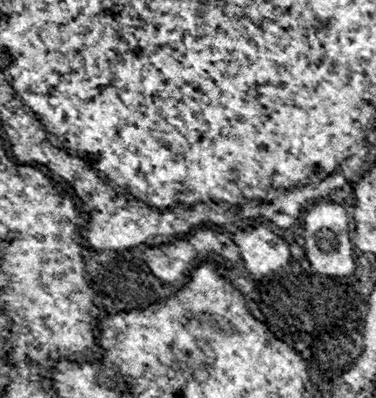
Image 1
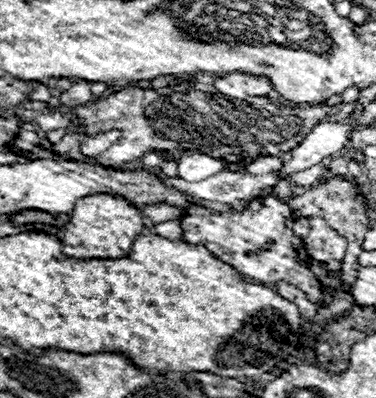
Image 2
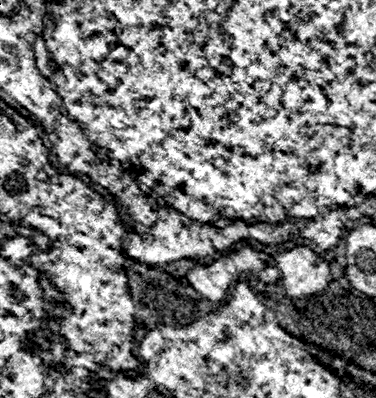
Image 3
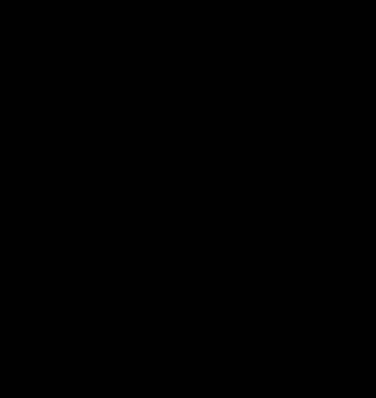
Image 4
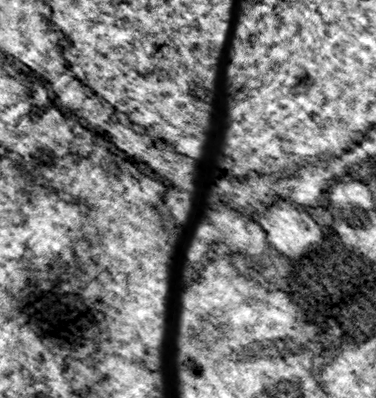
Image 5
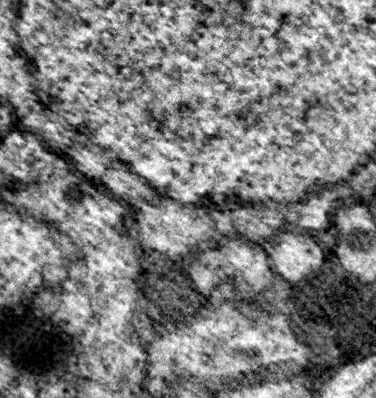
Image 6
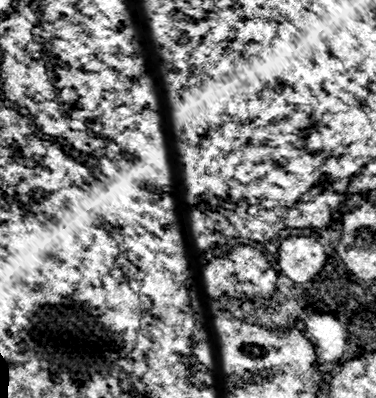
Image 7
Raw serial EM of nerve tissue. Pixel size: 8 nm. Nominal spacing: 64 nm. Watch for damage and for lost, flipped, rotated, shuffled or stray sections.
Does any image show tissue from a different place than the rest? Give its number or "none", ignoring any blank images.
2

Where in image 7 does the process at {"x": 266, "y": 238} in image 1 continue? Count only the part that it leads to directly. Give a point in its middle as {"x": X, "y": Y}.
{"x": 299, "y": 259}

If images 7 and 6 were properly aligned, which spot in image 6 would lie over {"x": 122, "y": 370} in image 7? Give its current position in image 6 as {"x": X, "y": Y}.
{"x": 80, "y": 375}

